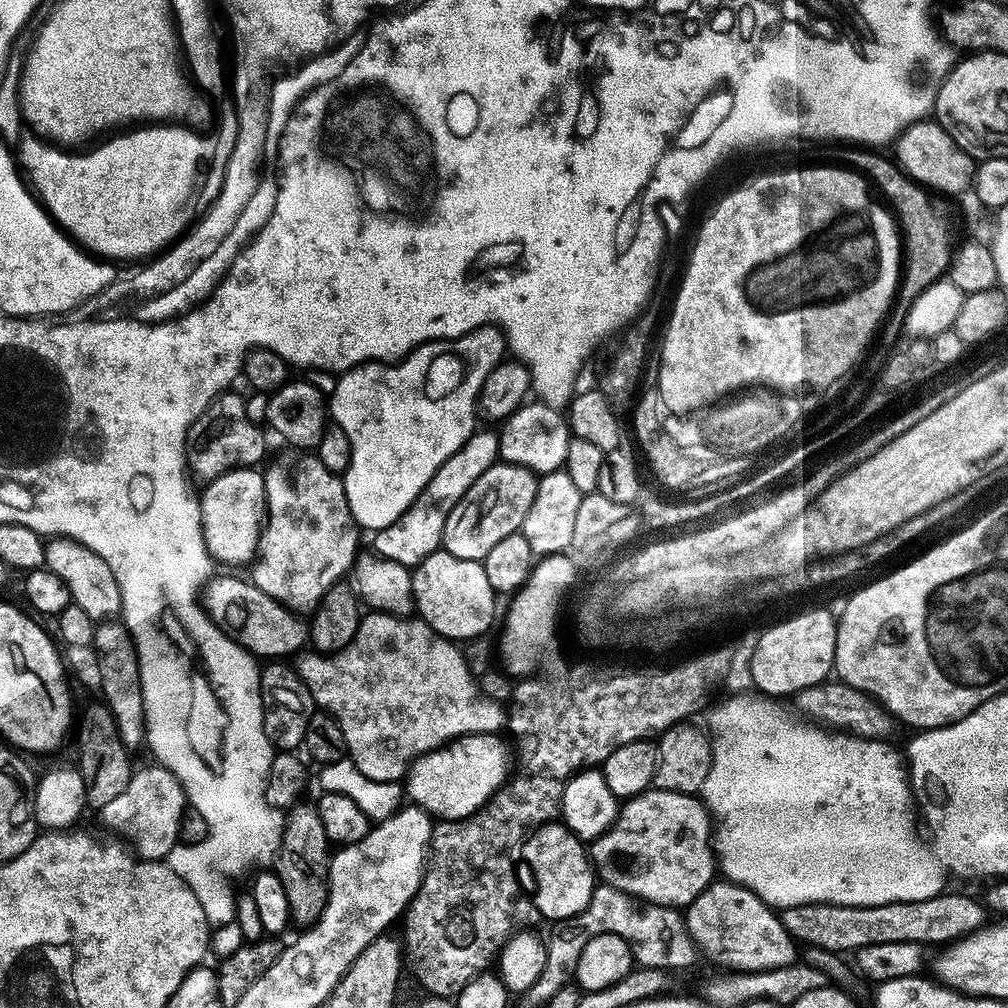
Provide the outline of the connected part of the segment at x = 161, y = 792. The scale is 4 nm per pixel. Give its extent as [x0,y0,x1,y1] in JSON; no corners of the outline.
[98,767,186,861]

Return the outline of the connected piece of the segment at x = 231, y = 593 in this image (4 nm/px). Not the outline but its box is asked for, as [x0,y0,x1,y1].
[202,575,310,658]

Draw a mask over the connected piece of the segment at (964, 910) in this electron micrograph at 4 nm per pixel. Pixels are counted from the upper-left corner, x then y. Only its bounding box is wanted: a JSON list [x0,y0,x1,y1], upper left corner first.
[778,891,986,954]

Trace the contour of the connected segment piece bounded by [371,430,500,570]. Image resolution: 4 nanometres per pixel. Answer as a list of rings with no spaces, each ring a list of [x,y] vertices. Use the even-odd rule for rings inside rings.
[[[477,430],[473,432],[463,446],[458,449],[426,482],[426,486],[418,494],[418,498],[404,511],[397,520],[390,526],[379,529],[372,540],[371,547],[377,556],[385,556],[394,562],[398,562],[402,567],[412,570],[416,565],[421,564],[430,553],[437,551],[441,547],[444,539],[444,527],[446,518],[450,518],[450,510],[458,506],[458,502],[490,470],[490,466],[497,463],[500,454],[500,437],[495,431],[483,432]]]

